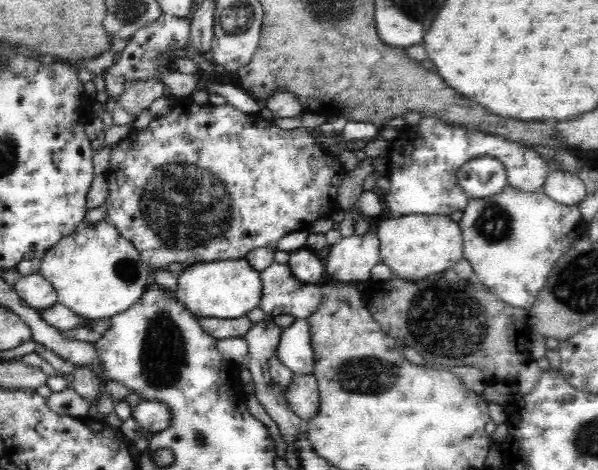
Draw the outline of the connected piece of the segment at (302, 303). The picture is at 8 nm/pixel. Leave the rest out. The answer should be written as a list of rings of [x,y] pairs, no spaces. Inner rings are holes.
[[[271,263],[259,272],[259,280],[261,299],[258,307],[270,317],[285,314],[307,320],[322,302],[321,285],[299,282],[287,263]]]

